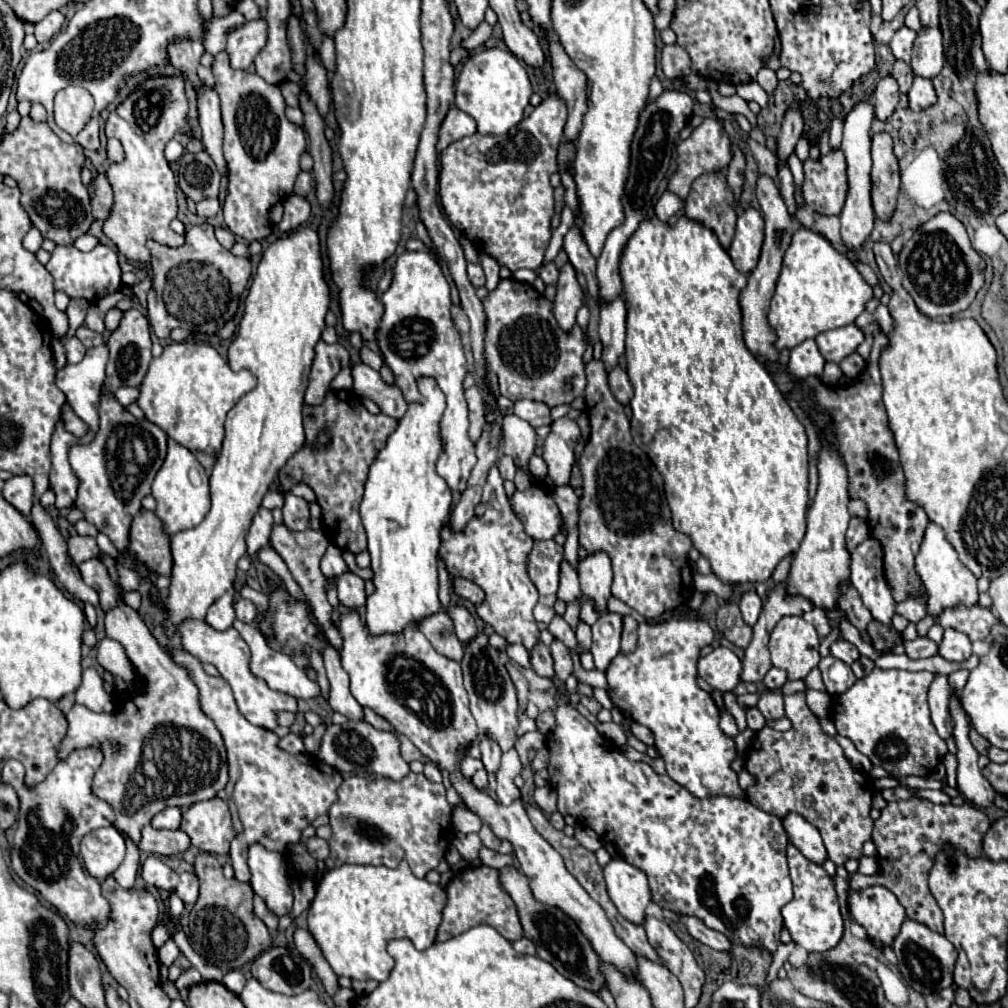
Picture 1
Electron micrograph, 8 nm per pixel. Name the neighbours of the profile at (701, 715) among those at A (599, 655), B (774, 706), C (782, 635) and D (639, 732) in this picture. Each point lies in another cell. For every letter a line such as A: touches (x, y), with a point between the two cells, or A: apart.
A: touches (612, 659)
B: apart
C: apart
D: touches (646, 727)

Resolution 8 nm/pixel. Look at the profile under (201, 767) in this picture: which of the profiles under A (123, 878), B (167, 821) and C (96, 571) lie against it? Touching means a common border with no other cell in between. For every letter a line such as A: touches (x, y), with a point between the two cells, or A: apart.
A: touches (131, 840)
B: touches (164, 809)
C: touches (112, 583)

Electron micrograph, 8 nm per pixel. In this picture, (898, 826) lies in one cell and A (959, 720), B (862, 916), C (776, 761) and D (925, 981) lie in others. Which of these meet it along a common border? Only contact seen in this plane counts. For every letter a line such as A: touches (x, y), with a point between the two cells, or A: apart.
A: touches (974, 804)
B: touches (890, 891)
C: touches (872, 830)
D: touches (925, 925)

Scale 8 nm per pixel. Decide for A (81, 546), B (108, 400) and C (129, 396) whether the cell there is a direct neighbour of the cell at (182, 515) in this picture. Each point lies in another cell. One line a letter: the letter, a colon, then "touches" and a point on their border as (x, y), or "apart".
A: apart
B: touches (160, 467)
C: apart

